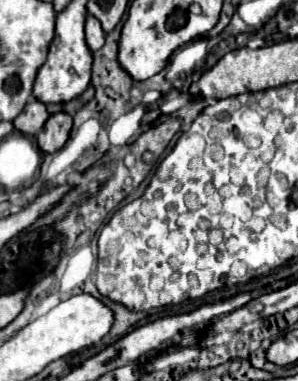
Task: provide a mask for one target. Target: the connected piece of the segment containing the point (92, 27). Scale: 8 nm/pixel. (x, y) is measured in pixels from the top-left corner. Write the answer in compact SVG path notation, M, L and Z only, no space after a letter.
M86 16L86 24L84 24L84 34L86 34L86 44L88 44L88 48L92 50L92 52L96 52L96 50L100 50L102 46L104 46L104 38L106 38L106 34L102 32L102 26L100 26L100 22L94 18L94 16Z

